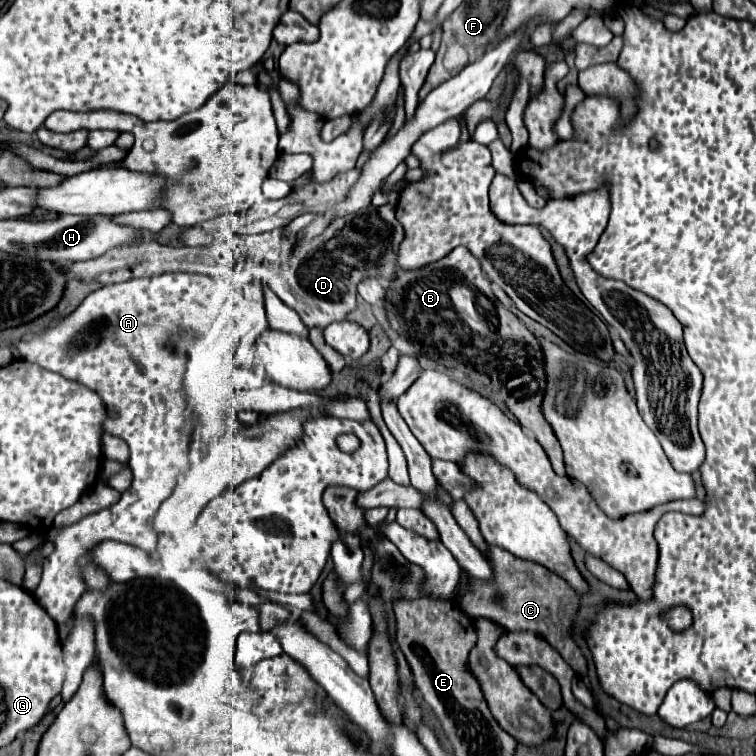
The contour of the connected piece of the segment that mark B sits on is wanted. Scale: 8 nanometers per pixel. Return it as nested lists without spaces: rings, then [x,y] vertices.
[[[456,247],[448,257],[416,271],[400,271],[400,275],[394,281],[390,281],[388,297],[386,297],[386,301],[392,305],[388,309],[390,323],[396,331],[406,331],[406,337],[416,345],[418,353],[430,355],[432,361],[442,363],[446,369],[458,369],[466,375],[474,373],[476,381],[480,381],[486,387],[498,389],[502,401],[518,417],[520,425],[530,429],[536,435],[536,439],[548,453],[554,471],[558,475],[566,475],[560,441],[556,441],[556,435],[552,433],[548,421],[544,421],[544,413],[542,413],[542,397],[546,389],[546,367],[544,367],[544,353],[542,353],[540,339],[514,313],[506,309],[504,313],[500,313],[500,305],[490,285],[492,281],[484,277],[484,271],[480,269],[480,261],[476,261],[476,257],[472,257],[472,253],[468,253],[466,247]]]

